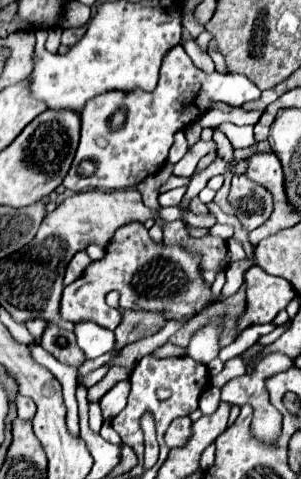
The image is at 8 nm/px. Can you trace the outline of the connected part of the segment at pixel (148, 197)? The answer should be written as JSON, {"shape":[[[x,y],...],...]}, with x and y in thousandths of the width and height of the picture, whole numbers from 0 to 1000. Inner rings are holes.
{"shape":[[[555,338],[528,363],[495,367],[488,376],[475,376],[475,384],[455,388],[455,397],[468,401],[475,422],[482,422],[482,430],[488,430],[495,438],[508,438],[508,443],[535,438],[535,430],[525,422],[528,395],[561,376],[568,363],[575,363],[575,342]]]}

